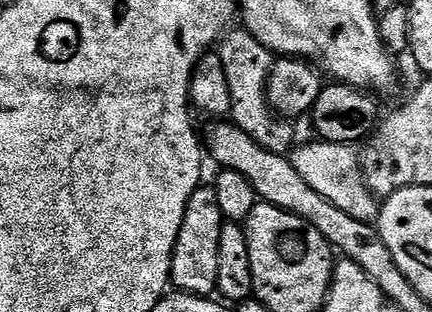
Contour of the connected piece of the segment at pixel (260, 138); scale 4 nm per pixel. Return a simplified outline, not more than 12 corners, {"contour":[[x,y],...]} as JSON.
{"contour":[[242,26],[217,51],[230,119],[267,152],[290,153],[267,102],[277,59]]}

